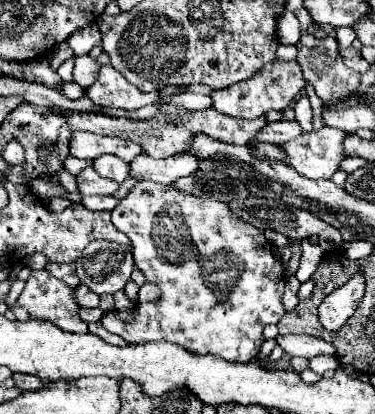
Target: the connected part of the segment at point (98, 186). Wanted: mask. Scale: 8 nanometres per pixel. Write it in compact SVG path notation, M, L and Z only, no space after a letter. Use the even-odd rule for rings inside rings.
M93 167L79 173L77 181L79 181L79 193L81 195L113 195L119 189L117 181L101 177Z

